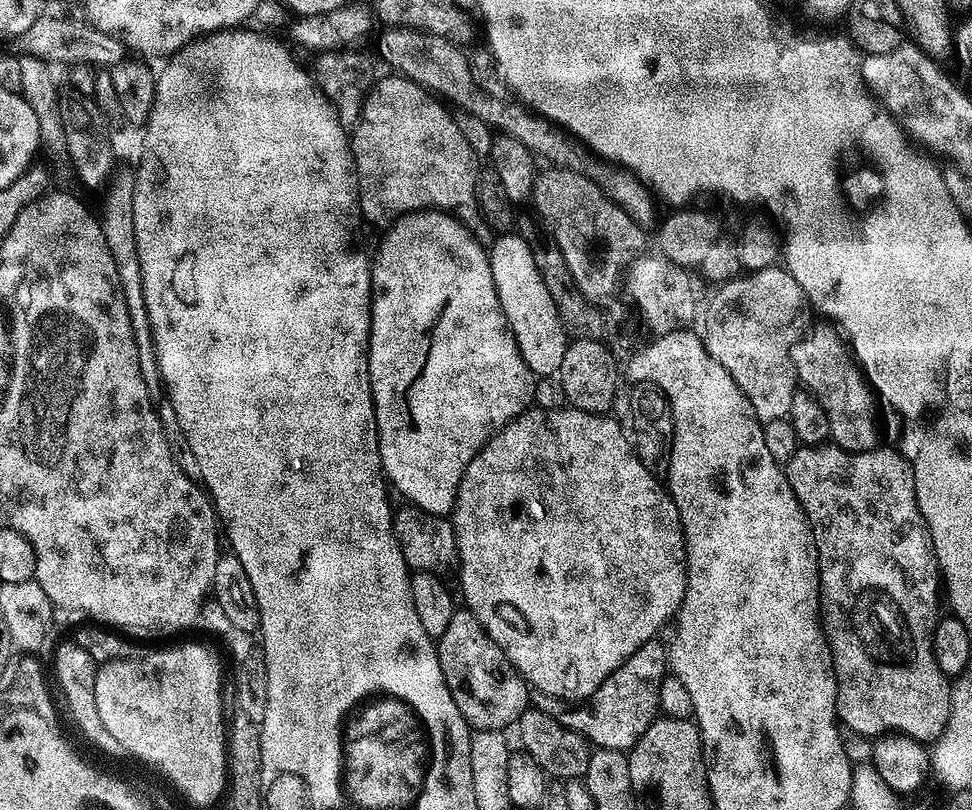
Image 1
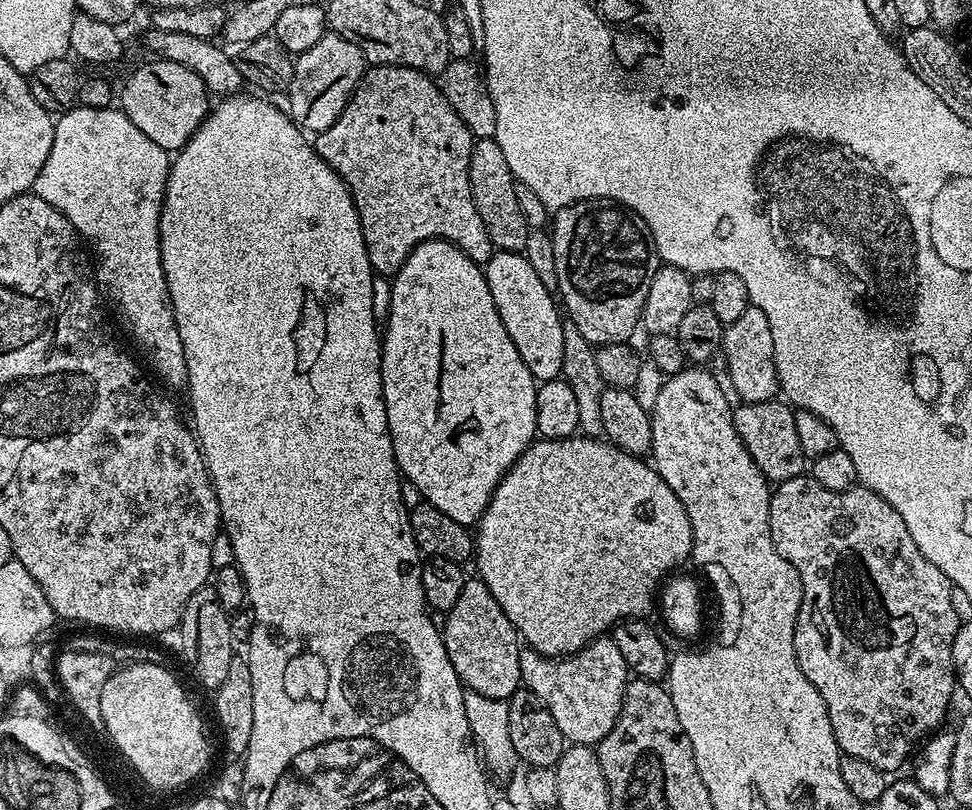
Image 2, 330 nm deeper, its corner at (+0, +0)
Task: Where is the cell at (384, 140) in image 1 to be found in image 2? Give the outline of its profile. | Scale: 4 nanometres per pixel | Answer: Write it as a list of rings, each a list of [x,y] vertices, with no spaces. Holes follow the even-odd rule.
[[[393,64],[369,67],[338,122],[314,140],[317,154],[343,178],[352,192],[373,273],[387,278],[395,276],[408,255],[427,240],[449,240],[481,266],[488,263],[494,251],[470,190],[468,171],[474,137],[462,118],[454,114],[454,106],[444,97],[441,85],[432,80],[435,79],[431,75],[415,68],[399,68]]]

